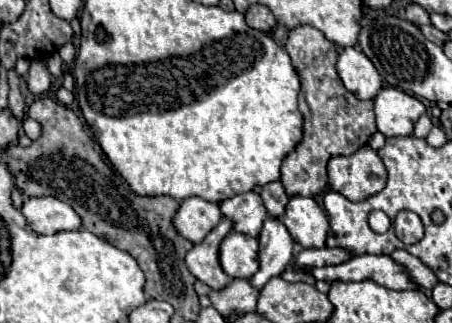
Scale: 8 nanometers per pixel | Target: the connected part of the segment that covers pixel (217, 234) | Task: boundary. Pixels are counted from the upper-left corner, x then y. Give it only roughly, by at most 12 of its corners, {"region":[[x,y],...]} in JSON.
{"region":[[223,221],[185,257],[187,269],[211,289],[223,289],[217,247],[229,231]]}

